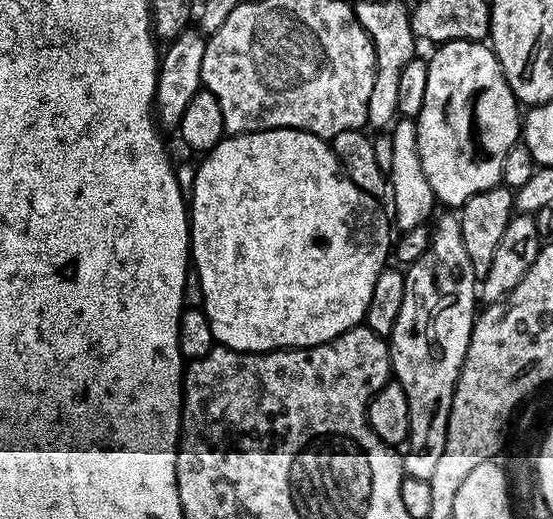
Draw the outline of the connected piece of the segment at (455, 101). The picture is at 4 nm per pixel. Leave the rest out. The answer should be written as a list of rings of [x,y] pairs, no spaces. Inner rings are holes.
[[[444,42],[437,47],[438,50],[434,55],[429,55],[428,61],[428,88],[424,91],[424,108],[420,108],[416,119],[418,128],[418,151],[420,152],[420,160],[424,164],[424,176],[428,176],[428,184],[432,184],[432,192],[435,199],[439,203],[442,202],[446,208],[460,208],[472,196],[476,196],[476,192],[484,192],[488,188],[499,185],[502,182],[502,169],[504,168],[504,160],[508,156],[508,152],[513,146],[519,145],[520,142],[520,103],[514,97],[514,93],[510,91],[510,85],[506,83],[506,77],[502,74],[502,65],[498,62],[498,57],[494,54],[493,49],[489,45],[482,42]]]

